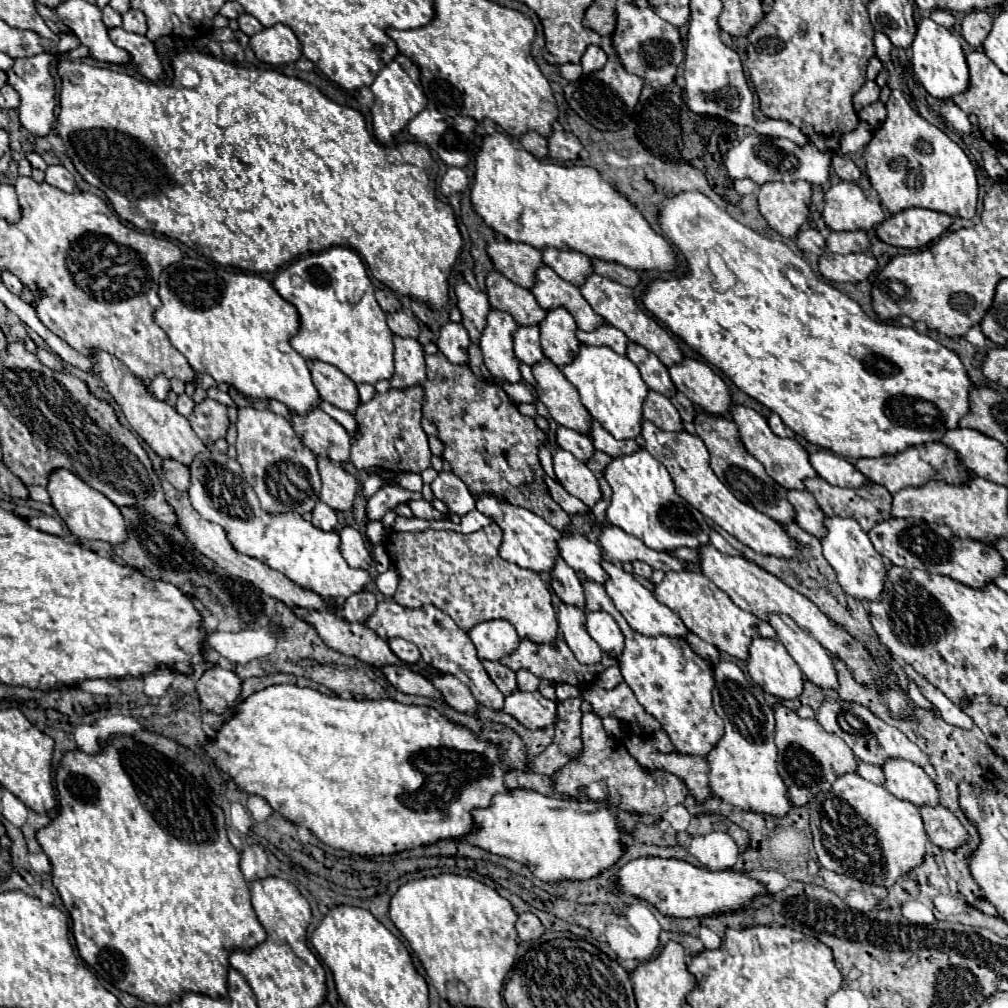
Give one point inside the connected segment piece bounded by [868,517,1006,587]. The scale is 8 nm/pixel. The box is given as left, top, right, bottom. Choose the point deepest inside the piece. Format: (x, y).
(913, 543)

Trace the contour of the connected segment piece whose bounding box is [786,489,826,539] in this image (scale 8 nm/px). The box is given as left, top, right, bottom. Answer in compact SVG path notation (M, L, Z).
M788 489L786 495L788 495L790 505L794 507L794 521L804 531L808 531L820 539L826 533L826 529L822 527L824 513L814 503L814 497L808 491L796 491L796 489Z

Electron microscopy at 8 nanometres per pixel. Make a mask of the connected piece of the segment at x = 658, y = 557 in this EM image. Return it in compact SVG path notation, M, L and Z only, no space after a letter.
M604 521L600 529L598 547L600 547L602 559L608 563L642 561L642 563L648 563L652 569L662 569L662 571L682 571L682 569L700 571L696 563L684 563L676 557L670 557L668 553L648 549L640 539L626 535L622 529L612 527L608 521Z

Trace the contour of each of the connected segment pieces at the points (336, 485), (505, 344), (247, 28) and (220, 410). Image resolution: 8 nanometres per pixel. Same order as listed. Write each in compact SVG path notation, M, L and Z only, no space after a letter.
M318 455L316 461L318 461L318 473L322 477L320 501L324 501L336 511L350 509L356 497L356 489L358 489L356 479L326 457Z
M490 309L486 329L482 331L480 337L484 365L488 367L494 379L510 381L510 383L522 379L518 369L518 359L512 351L512 339L510 339L510 331L514 331L514 327L518 325L514 323L514 319L510 319L510 315L498 309Z
M244 13L244 15L238 17L238 27L240 27L240 31L244 31L246 35L254 35L254 33L258 33L258 31L264 29L264 27L260 25L260 21L258 21L256 17L248 15L248 13Z
M204 399L198 403L188 421L206 447L212 447L220 437L226 437L226 429L230 425L226 405L214 399Z

